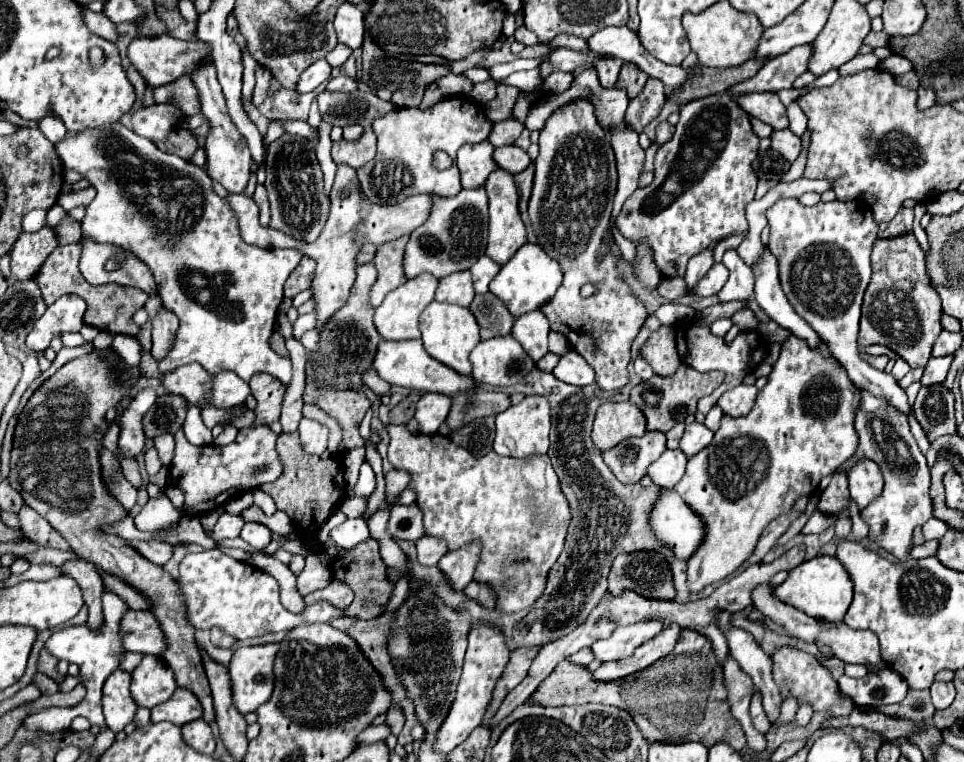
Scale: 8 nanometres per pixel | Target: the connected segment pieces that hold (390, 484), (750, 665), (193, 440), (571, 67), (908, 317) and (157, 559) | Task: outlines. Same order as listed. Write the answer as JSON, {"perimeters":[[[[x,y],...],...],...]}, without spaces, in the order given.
{"perimeters":[[[[390,470],[384,478],[386,478],[386,498],[388,498],[390,504],[394,504],[394,498],[408,484],[408,472],[404,472],[404,470]]],[[[718,612],[718,626],[728,638],[728,648],[732,658],[740,664],[740,668],[752,678],[754,686],[762,692],[762,704],[770,722],[776,722],[780,714],[780,690],[772,680],[772,662],[770,656],[756,644],[754,636],[742,628],[732,626],[730,612]]],[[[192,404],[188,408],[188,416],[184,422],[184,434],[190,444],[212,444],[212,434],[202,432],[202,406],[204,404]]],[[[556,48],[552,54],[546,56],[546,62],[552,64],[554,70],[562,70],[562,72],[574,72],[578,66],[594,60],[594,52],[590,54],[580,54],[580,52],[574,52],[574,50],[568,50],[568,48]]],[[[914,232],[892,238],[878,238],[872,250],[872,280],[864,294],[858,346],[884,344],[902,356],[912,368],[924,366],[930,358],[932,344],[942,332],[942,304],[930,284],[924,266],[924,252]]],[[[130,540],[130,544],[132,544],[142,556],[146,556],[150,562],[154,562],[154,564],[158,564],[158,566],[164,566],[164,564],[172,558],[172,552],[174,552],[174,546],[172,546],[172,544],[158,542],[158,540],[148,540],[148,542]]]]}

